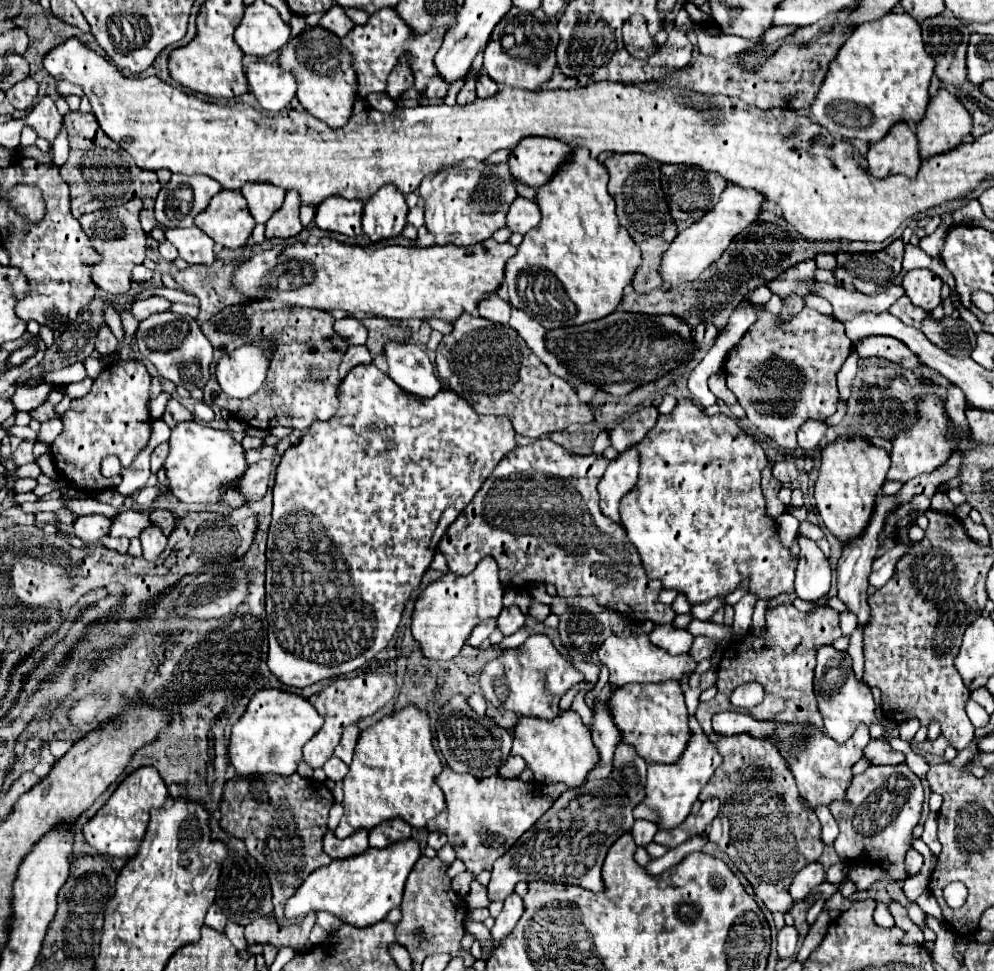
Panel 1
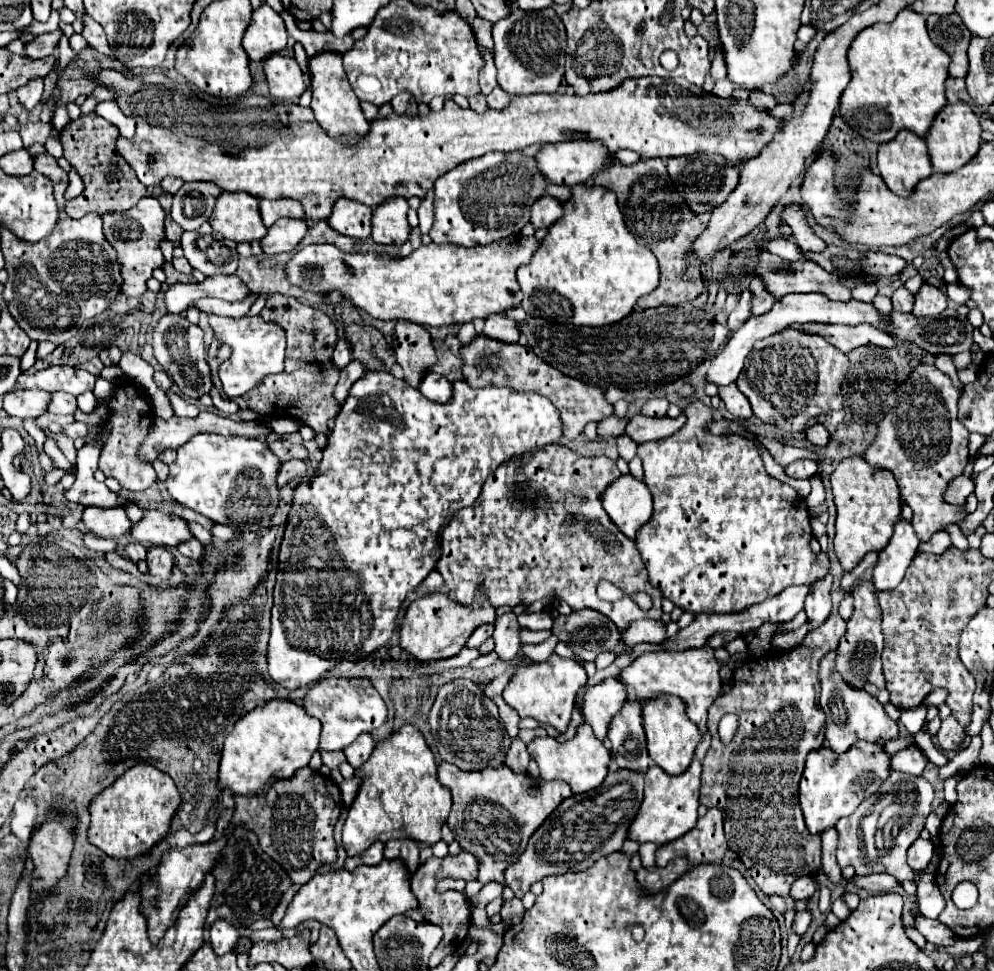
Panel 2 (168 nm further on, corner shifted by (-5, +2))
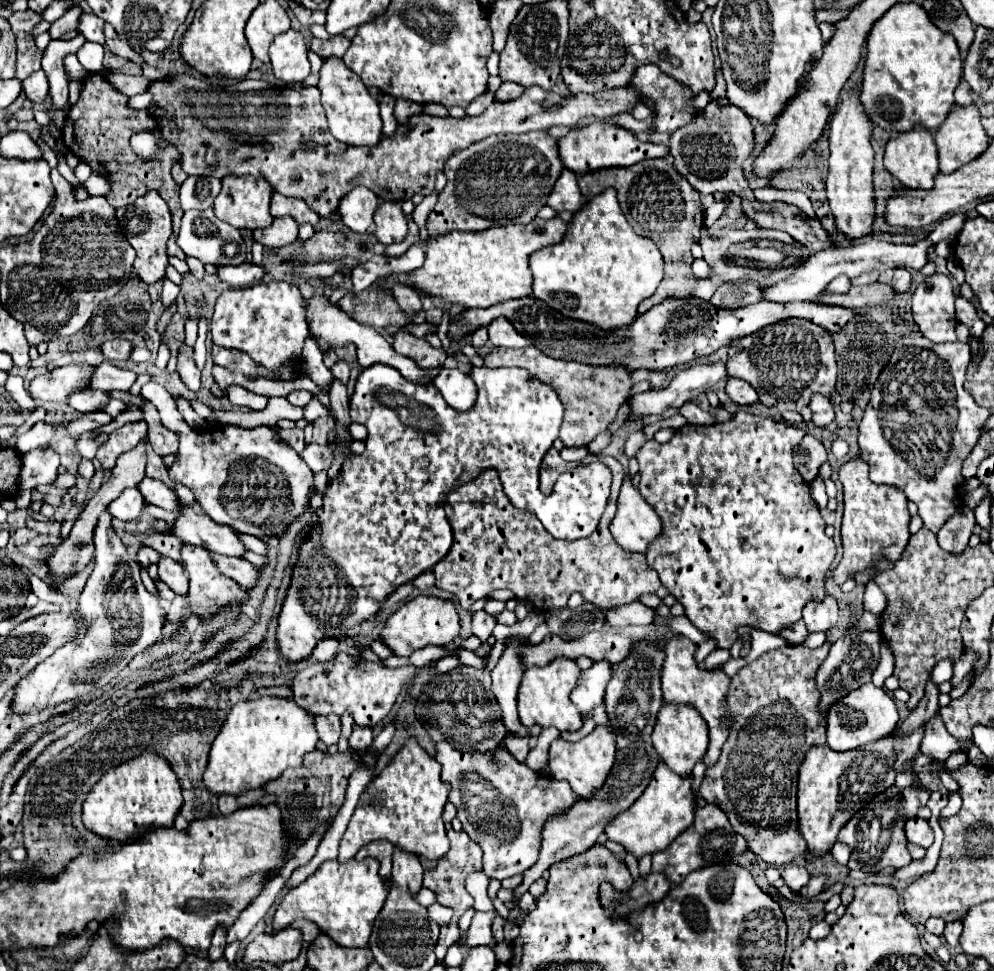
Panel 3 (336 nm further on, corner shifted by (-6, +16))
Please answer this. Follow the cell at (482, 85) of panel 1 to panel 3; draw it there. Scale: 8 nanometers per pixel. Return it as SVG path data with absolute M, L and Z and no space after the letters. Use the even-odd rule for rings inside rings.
M504 82L496 92L496 100L498 102L510 102L510 100L516 100L518 96L522 96L522 92L524 92L522 86L516 86L512 82Z

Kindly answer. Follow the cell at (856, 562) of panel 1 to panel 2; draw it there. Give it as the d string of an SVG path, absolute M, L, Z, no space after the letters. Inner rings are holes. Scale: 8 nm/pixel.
M861 582L853 592L855 610L851 620L847 622L847 632L839 642L839 656L837 656L837 670L843 674L847 682L855 688L863 688L865 682L873 682L877 688L883 688L881 676L881 652L883 652L883 632L881 632L881 610L875 598L873 582Z

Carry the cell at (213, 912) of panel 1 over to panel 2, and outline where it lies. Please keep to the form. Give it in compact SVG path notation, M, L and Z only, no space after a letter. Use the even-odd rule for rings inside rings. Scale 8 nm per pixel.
M217 918L213 922L209 934L211 934L209 942L211 942L215 954L227 954L227 952L231 952L233 946L235 946L235 942L237 942L237 936L239 936L237 930L231 924L227 924L225 920L221 920L221 918Z

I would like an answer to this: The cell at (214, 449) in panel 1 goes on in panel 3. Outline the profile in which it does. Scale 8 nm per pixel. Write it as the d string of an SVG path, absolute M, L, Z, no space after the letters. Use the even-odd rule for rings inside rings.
M150 381L141 389L141 395L149 400L158 410L163 426L180 436L178 460L168 468L170 478L182 482L194 492L194 498L202 506L202 510L218 524L232 524L238 532L252 534L256 538L262 536L282 536L288 526L304 514L310 506L310 494L314 492L314 474L300 458L300 454L280 440L276 428L256 426L256 428L240 428L240 426L216 426L204 432L194 432L183 420L176 403L166 389L156 382Z

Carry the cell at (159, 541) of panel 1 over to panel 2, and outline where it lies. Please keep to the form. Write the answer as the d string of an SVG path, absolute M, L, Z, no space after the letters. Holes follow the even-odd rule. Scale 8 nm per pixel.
M151 546L147 552L147 564L149 574L167 580L173 568L173 554L165 546Z

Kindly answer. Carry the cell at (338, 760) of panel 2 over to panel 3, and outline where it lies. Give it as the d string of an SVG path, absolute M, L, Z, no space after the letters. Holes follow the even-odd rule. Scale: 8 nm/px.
M328 714L328 716L314 716L314 724L316 724L316 732L320 736L320 740L324 744L336 744L340 738L340 716L336 714Z

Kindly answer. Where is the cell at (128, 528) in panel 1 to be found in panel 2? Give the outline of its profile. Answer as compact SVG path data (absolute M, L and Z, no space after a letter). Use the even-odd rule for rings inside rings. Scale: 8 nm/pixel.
M145 510L143 518L129 530L131 538L141 544L165 544L177 546L191 538L191 532L183 518L177 514L165 514L161 510Z

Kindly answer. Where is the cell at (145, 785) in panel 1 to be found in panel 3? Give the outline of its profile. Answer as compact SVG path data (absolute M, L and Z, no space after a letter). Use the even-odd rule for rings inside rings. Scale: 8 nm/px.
M144 752L108 770L88 792L82 806L82 822L88 830L106 840L128 842L156 826L174 826L174 818L182 808L182 790L178 778L166 758Z

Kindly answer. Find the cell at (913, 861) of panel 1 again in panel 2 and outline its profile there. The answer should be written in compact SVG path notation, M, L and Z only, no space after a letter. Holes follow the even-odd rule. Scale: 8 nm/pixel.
M917 838L907 852L907 862L913 870L923 870L931 862L931 856L933 856L933 844L929 840Z

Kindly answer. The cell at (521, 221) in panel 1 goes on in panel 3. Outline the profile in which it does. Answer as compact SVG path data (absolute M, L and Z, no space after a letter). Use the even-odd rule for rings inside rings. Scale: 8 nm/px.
M564 168L564 172L560 174L560 178L554 184L554 190L548 198L548 206L554 210L570 210L570 212L578 212L582 208L582 194L578 188L578 176Z

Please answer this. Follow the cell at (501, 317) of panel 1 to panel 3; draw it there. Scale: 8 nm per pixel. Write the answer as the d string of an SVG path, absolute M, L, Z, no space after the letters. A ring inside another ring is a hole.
M496 320L496 324L490 324L488 334L494 346L502 346L502 348L526 348L528 346L528 338L518 334L508 320Z

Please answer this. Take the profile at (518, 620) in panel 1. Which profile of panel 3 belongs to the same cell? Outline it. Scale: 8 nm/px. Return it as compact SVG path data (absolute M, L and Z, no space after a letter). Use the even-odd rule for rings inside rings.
M512 642L498 664L492 670L492 692L496 696L496 702L500 704L500 718L506 726L508 732L520 734L520 736L539 736L543 728L534 725L524 728L518 720L518 710L516 710L516 700L518 700L518 688L520 680L524 674L524 668L520 668L520 660L516 660L516 648L520 648L520 642Z

